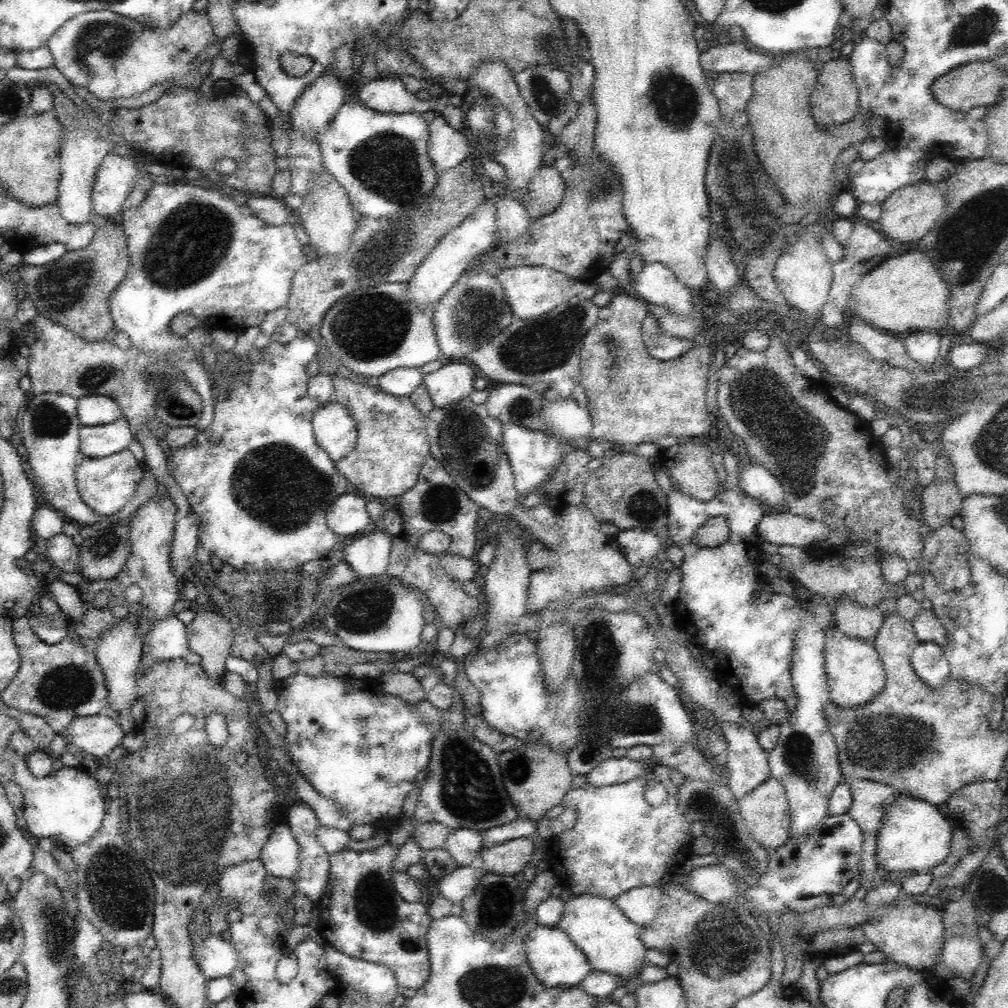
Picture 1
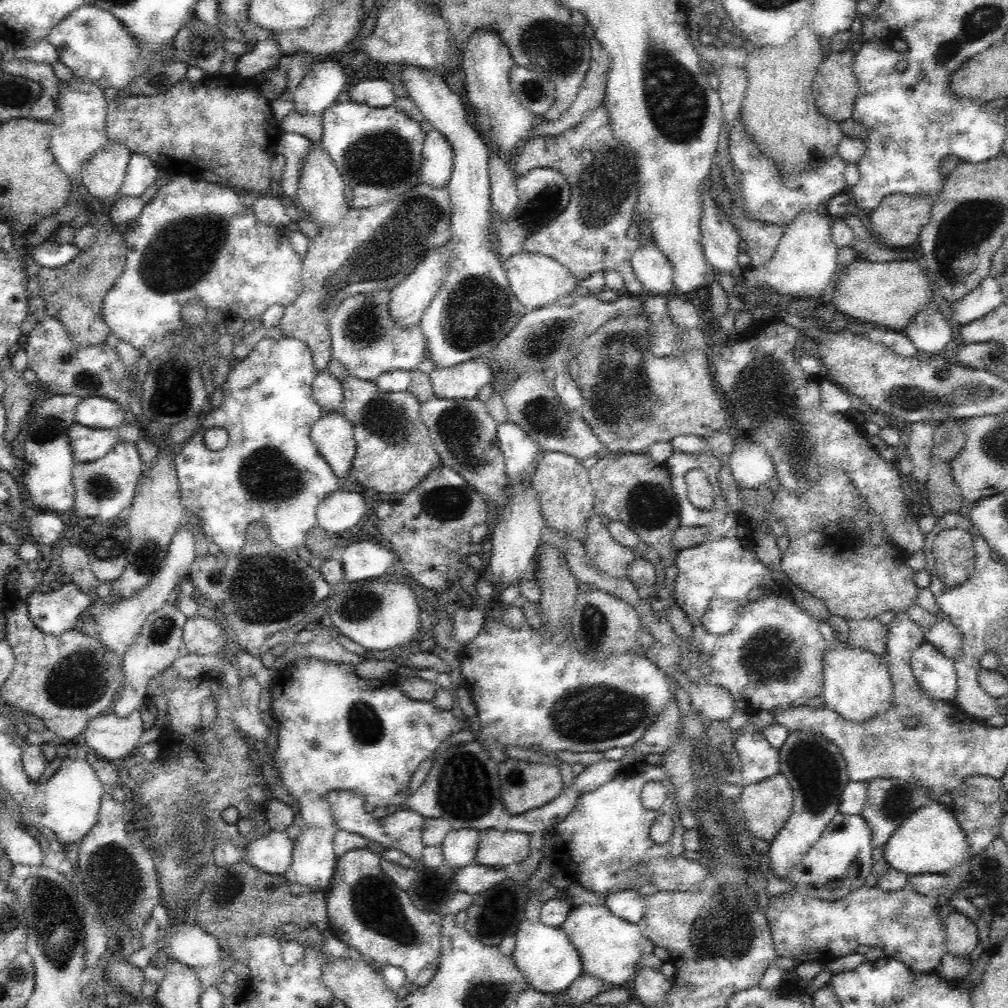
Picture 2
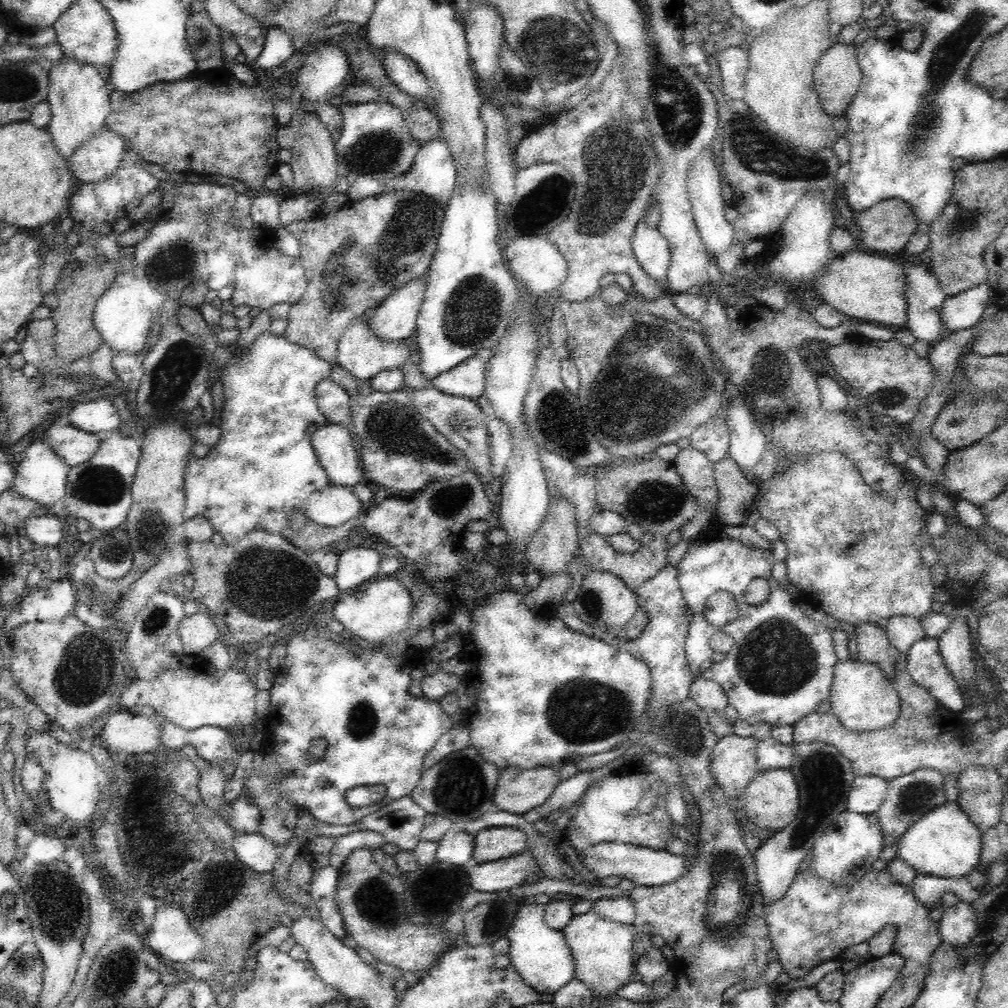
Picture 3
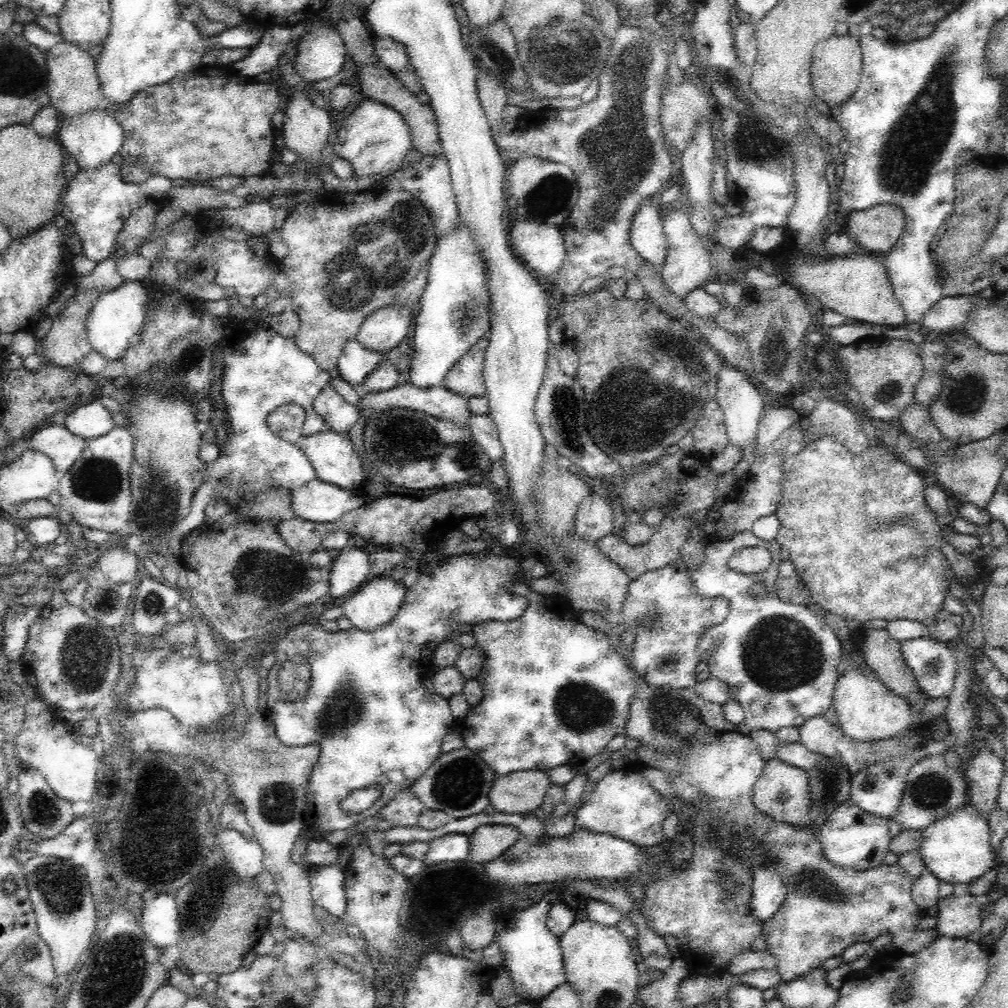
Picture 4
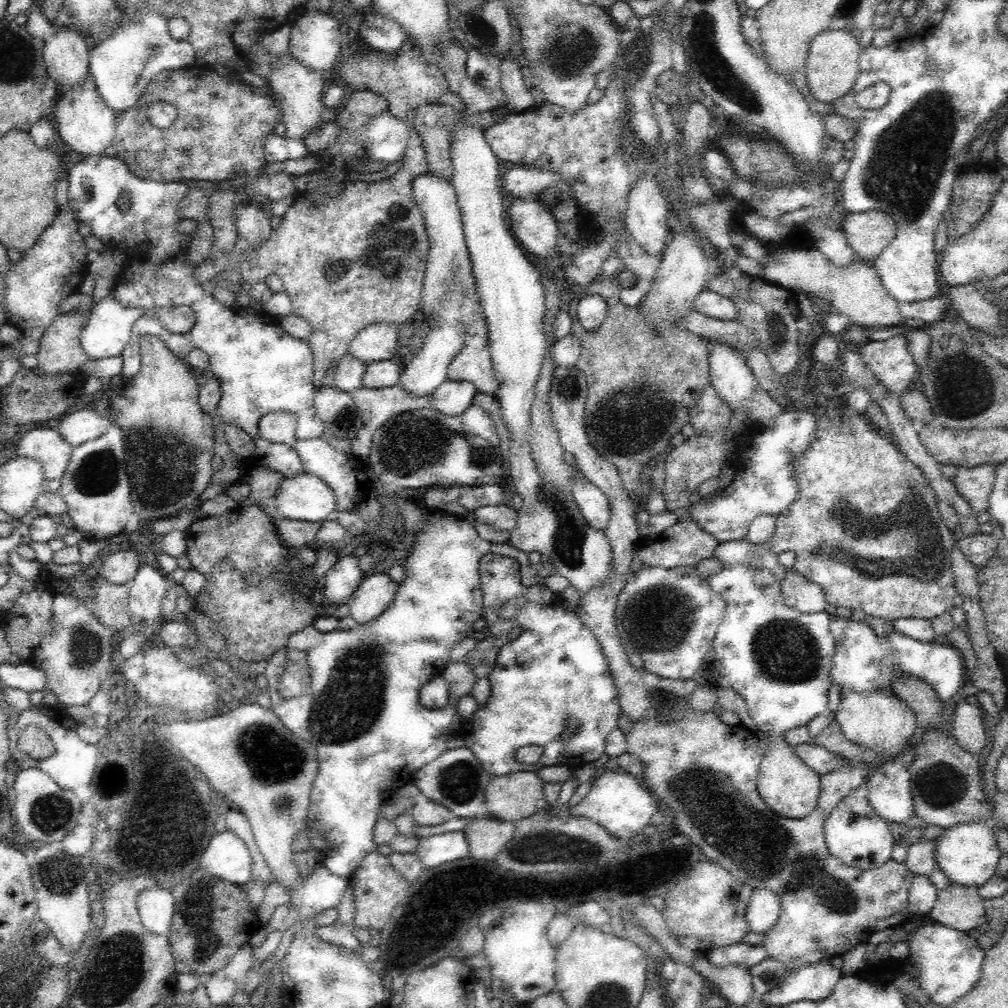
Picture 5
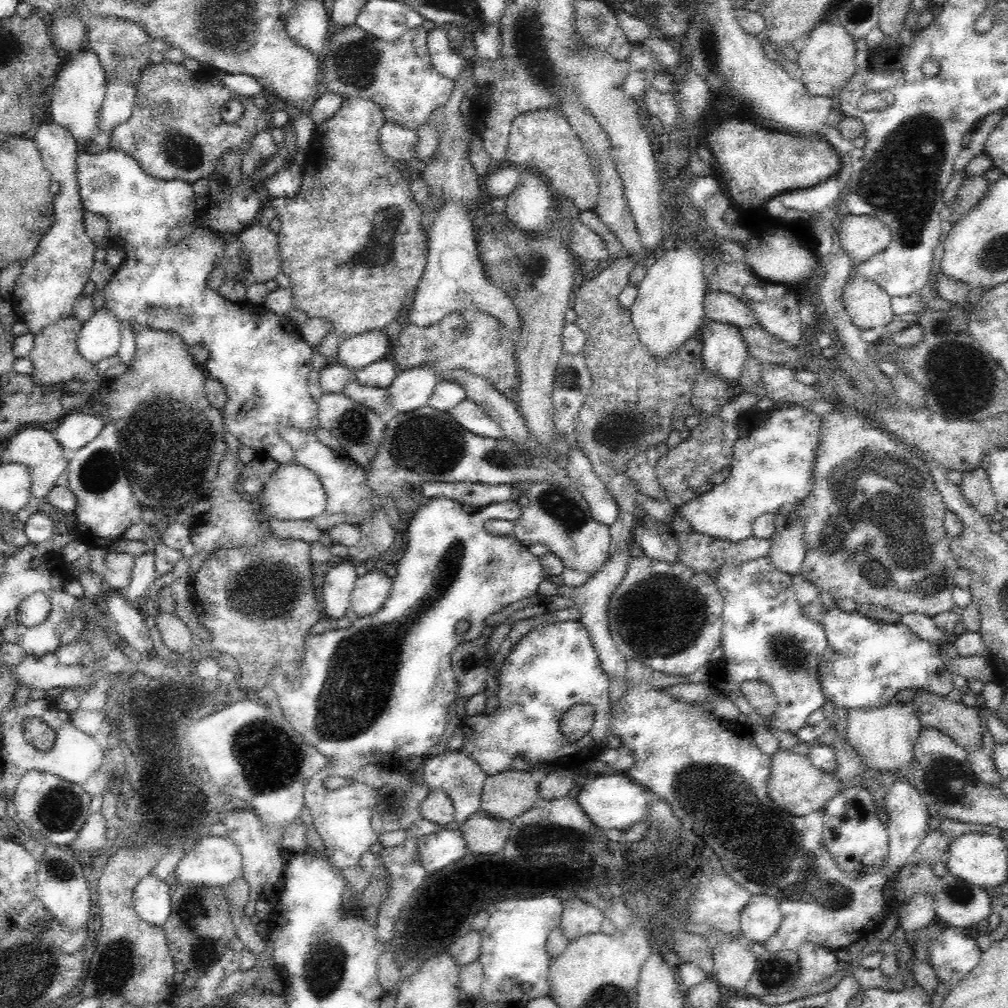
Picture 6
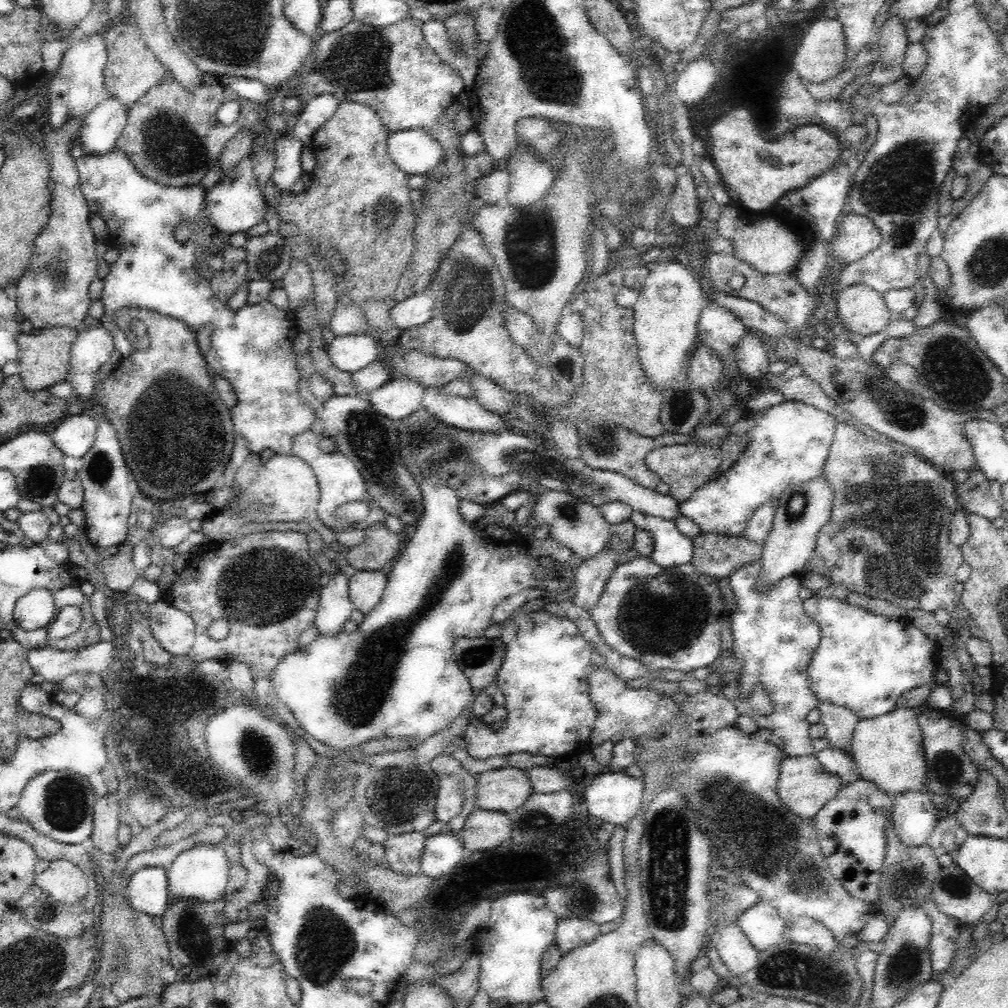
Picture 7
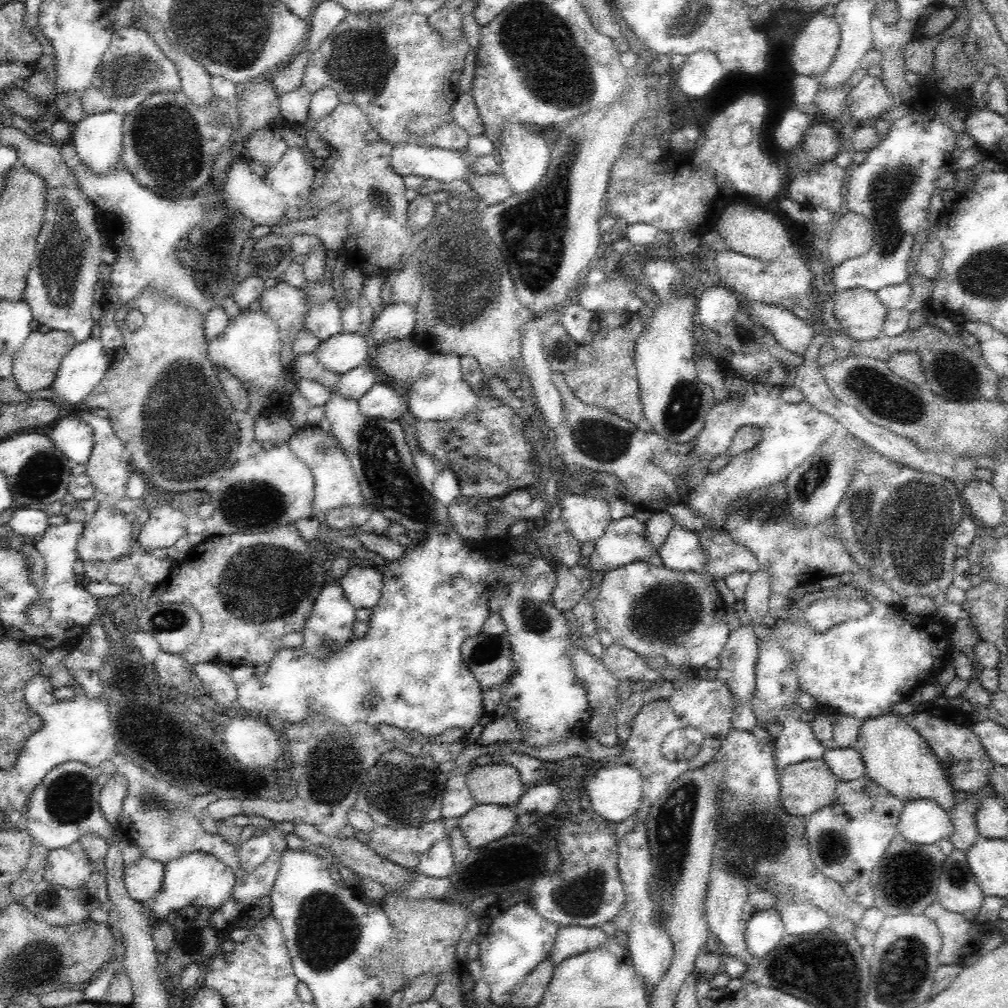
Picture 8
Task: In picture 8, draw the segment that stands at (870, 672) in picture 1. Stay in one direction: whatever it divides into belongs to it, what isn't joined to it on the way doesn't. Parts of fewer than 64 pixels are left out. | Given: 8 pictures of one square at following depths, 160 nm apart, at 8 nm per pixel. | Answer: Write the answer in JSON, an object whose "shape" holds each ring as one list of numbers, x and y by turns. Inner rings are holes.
{"shape":[[890,712,865,719,860,729,858,749,864,759,865,774,892,796,906,802,928,799,938,803,946,811,955,807,955,790,945,768,924,737,908,725,904,717]]}

